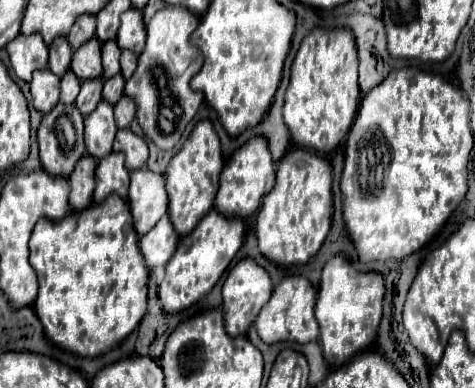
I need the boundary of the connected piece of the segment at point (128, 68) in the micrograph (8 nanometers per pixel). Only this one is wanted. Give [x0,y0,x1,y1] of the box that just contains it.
[121,51,137,79]

